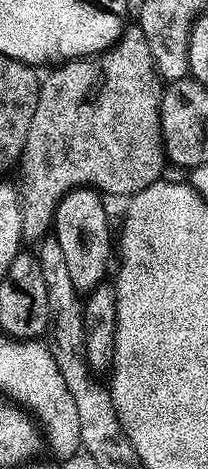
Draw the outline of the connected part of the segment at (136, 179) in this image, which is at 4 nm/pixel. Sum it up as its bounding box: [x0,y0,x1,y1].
[18,24,166,243]

